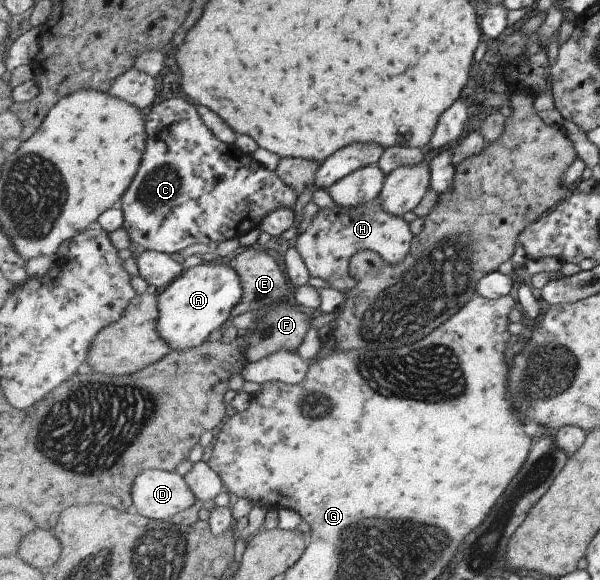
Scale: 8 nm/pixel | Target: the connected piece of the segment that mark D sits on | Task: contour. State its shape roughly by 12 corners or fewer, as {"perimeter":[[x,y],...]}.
{"perimeter":[[172,469],[144,470],[135,512],[167,521],[199,500]]}

